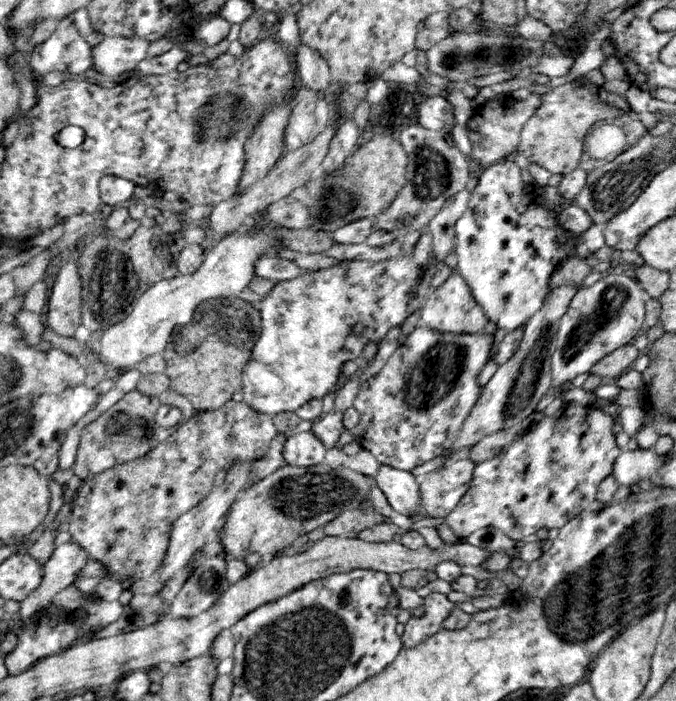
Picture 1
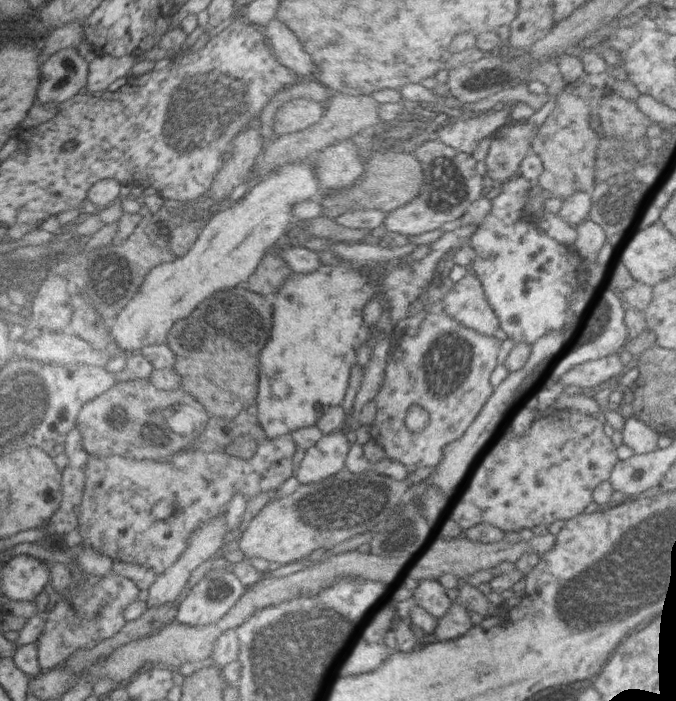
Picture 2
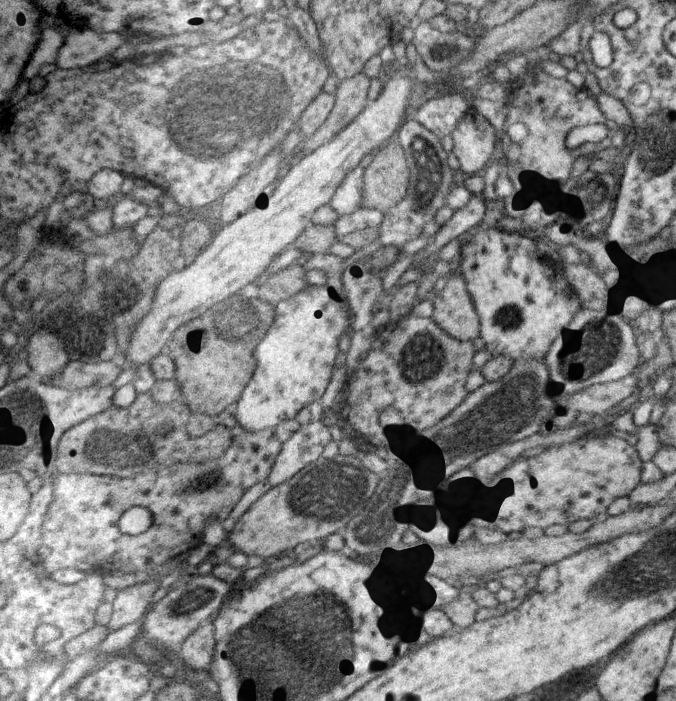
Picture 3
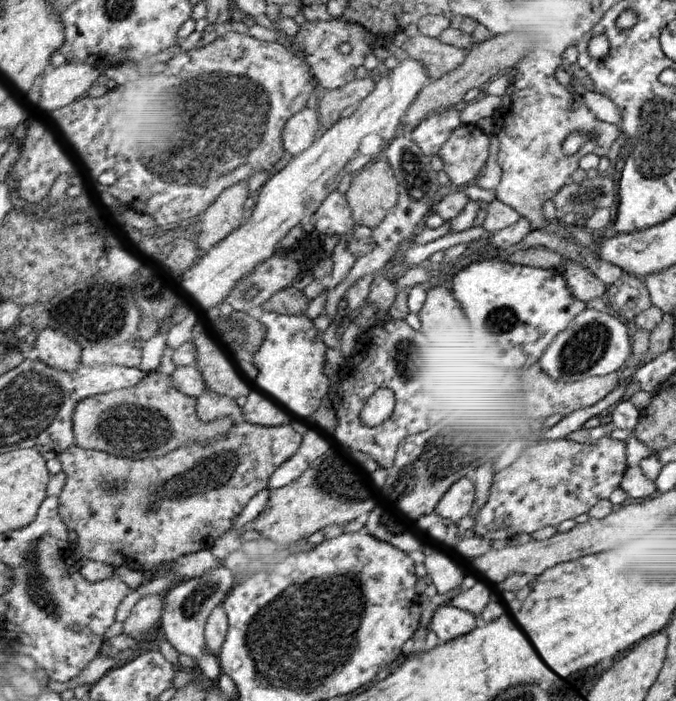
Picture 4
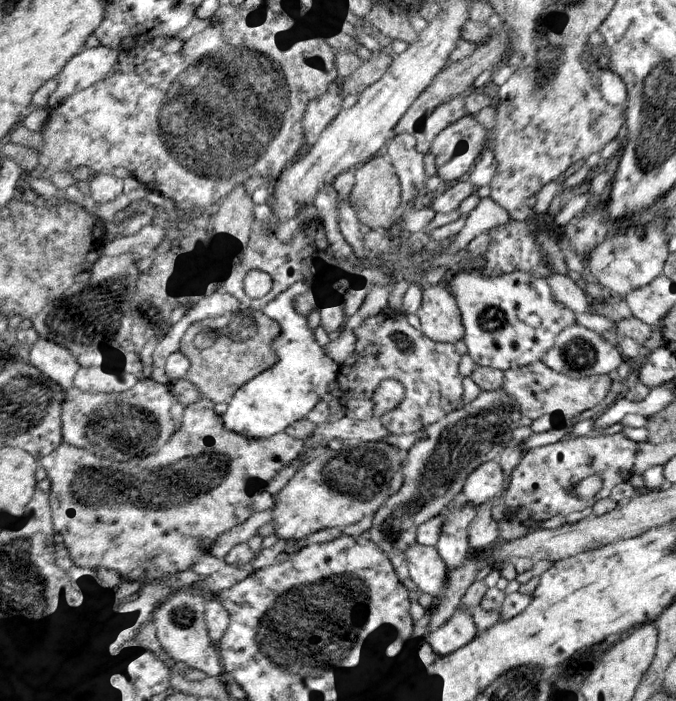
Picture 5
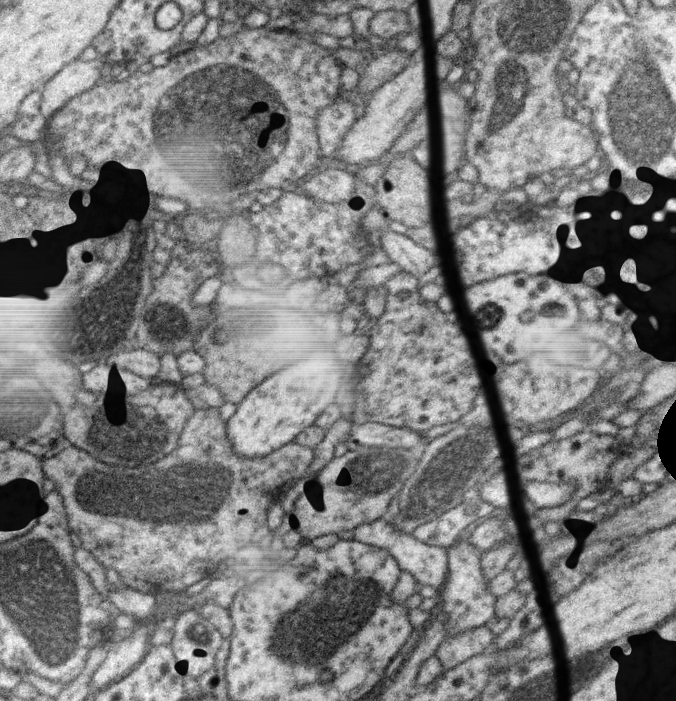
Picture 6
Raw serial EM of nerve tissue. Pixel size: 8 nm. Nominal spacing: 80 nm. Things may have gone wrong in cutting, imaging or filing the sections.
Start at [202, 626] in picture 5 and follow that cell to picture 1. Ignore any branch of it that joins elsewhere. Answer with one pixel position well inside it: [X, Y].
[209, 582]

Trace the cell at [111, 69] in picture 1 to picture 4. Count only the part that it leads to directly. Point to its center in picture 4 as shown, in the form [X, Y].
[60, 87]

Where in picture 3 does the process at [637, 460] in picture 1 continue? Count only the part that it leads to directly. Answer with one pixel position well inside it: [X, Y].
[673, 485]

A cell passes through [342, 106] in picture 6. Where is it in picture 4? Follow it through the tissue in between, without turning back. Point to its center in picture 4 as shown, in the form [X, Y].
[300, 132]

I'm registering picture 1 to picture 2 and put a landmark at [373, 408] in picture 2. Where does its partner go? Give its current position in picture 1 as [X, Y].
[356, 410]

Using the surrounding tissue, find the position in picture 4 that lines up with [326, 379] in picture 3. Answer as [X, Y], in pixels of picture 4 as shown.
[320, 391]

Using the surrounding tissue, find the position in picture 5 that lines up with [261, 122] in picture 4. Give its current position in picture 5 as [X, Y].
[280, 101]

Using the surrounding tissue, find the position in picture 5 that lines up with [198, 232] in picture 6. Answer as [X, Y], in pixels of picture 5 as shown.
[191, 235]

